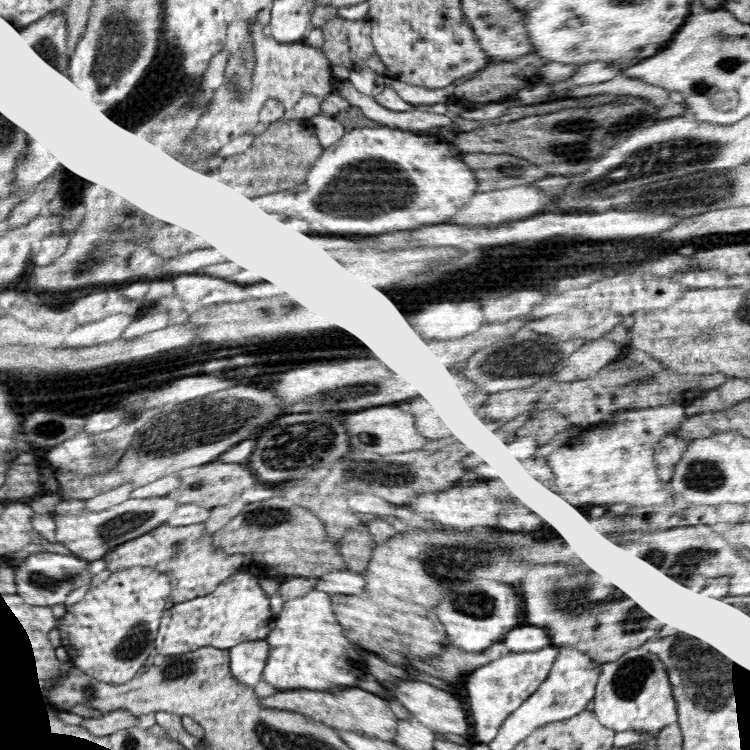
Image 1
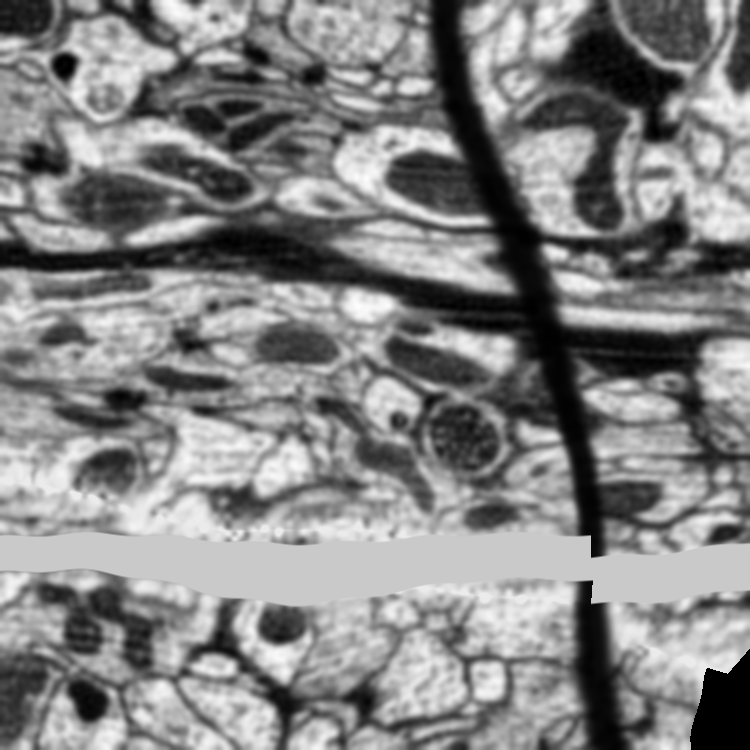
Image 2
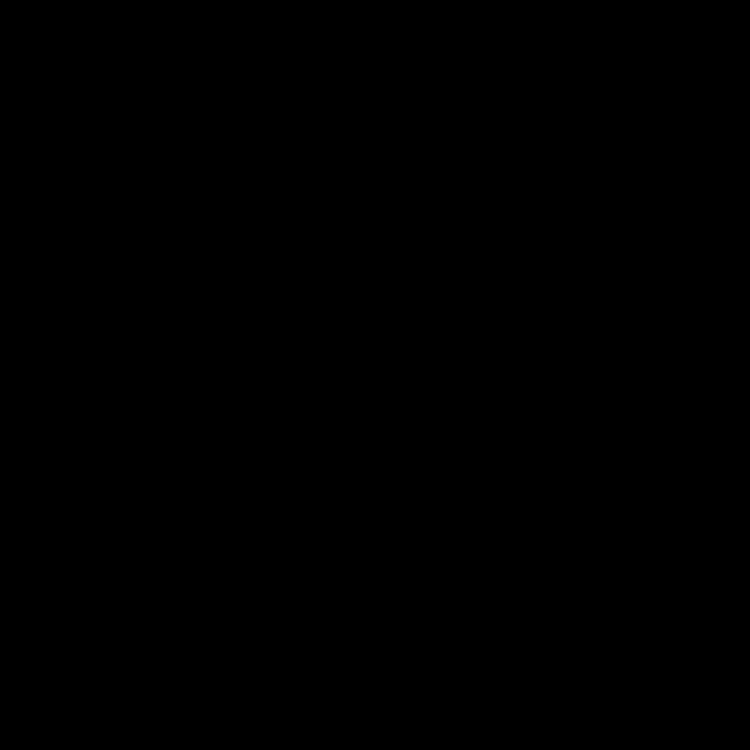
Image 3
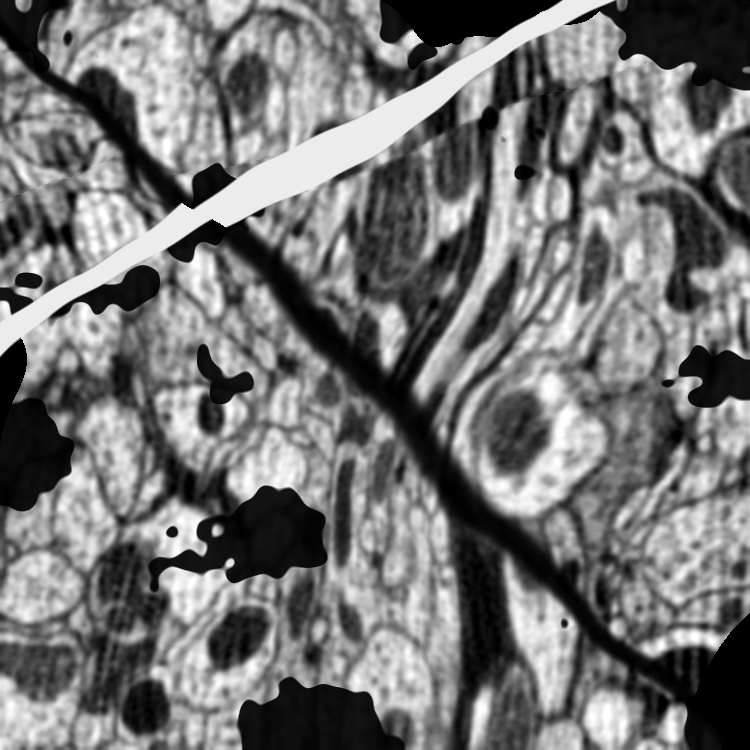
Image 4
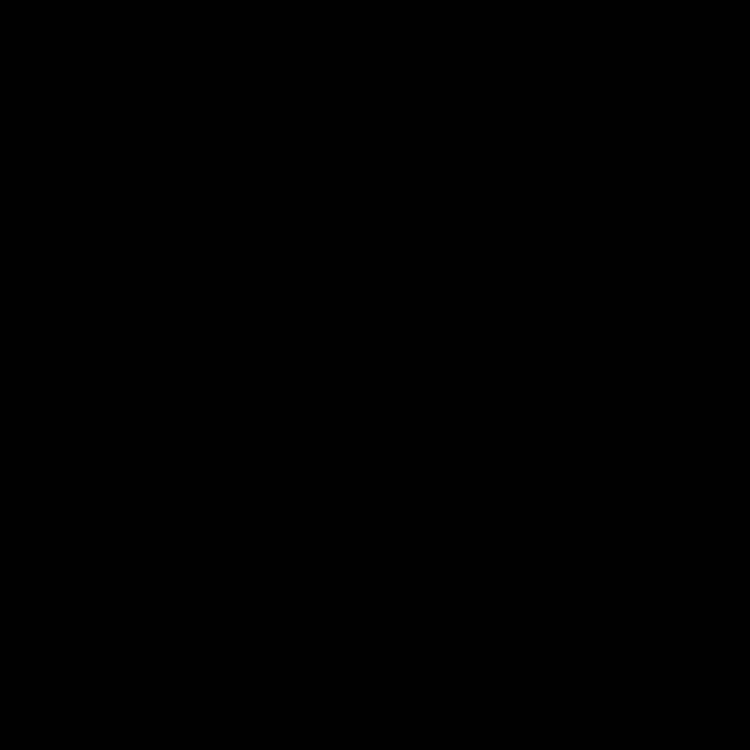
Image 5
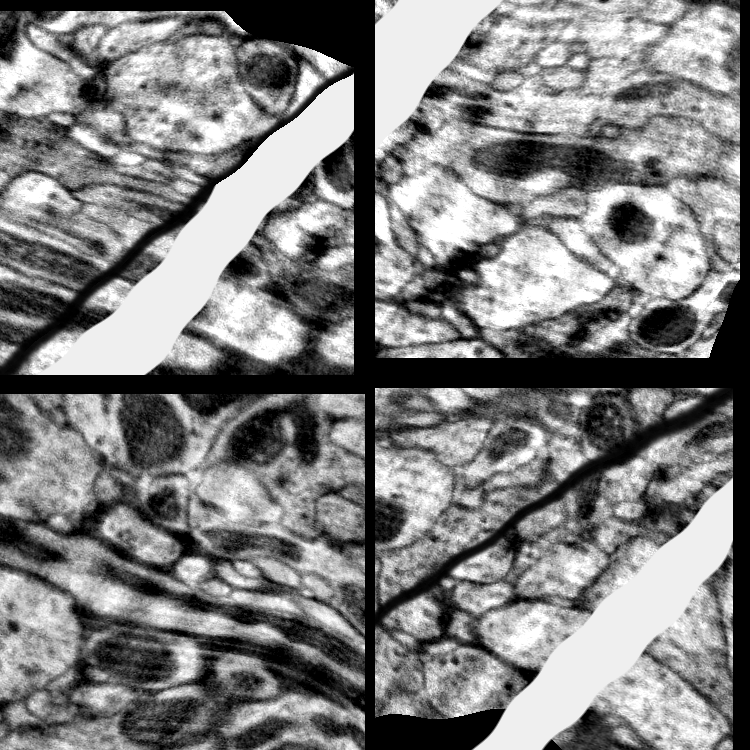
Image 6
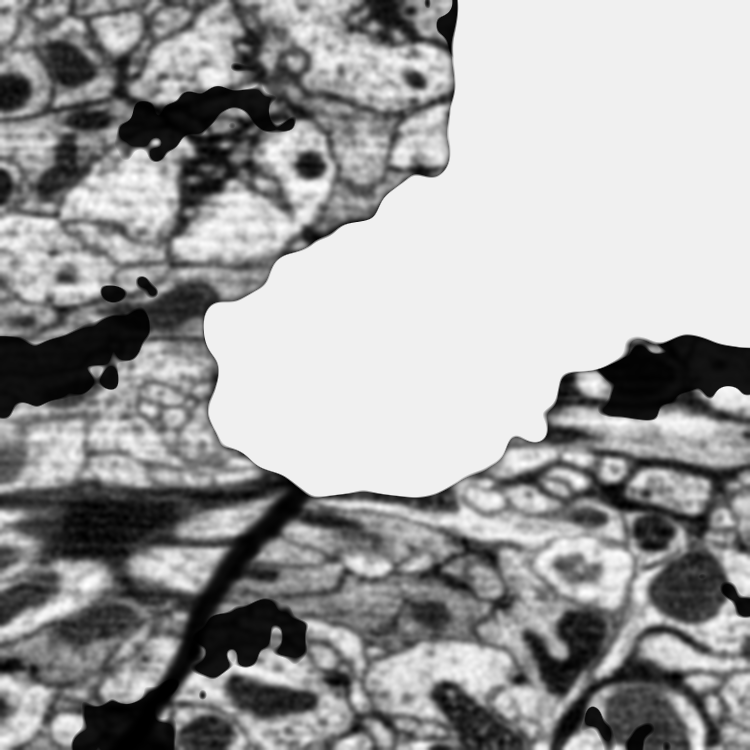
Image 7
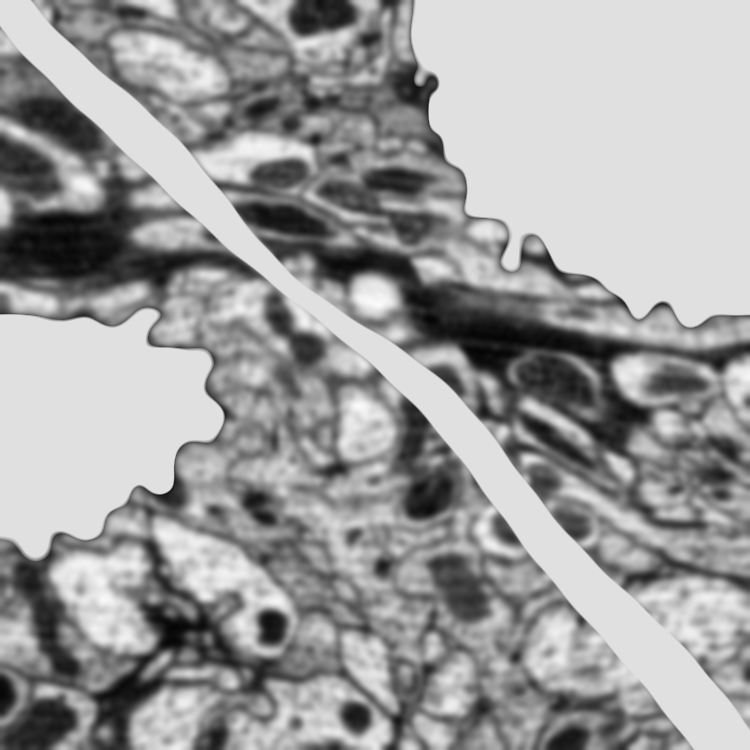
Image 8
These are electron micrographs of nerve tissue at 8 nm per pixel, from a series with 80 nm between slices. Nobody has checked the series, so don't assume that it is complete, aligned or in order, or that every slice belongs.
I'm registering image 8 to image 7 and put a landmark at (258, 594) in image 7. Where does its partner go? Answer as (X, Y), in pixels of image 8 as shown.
(302, 86)

